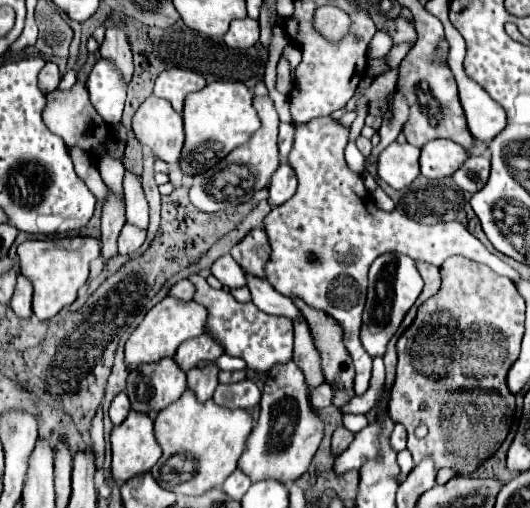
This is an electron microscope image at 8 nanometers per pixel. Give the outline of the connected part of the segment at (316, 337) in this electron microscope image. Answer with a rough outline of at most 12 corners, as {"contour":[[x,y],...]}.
{"contour":[[293,300],[305,316],[333,404],[353,392],[353,362],[341,326],[325,312]]}

